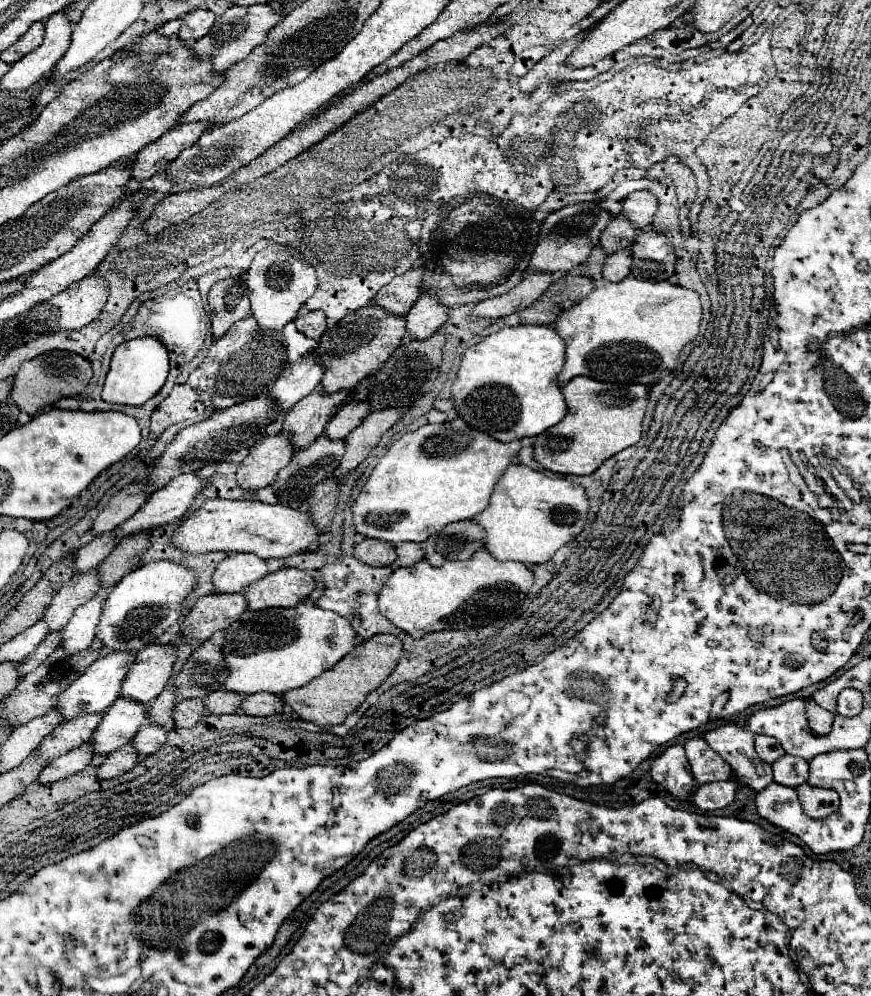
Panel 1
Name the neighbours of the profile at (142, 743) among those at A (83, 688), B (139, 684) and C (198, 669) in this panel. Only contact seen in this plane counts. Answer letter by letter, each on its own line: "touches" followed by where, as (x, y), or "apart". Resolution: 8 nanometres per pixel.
A: apart
B: apart
C: apart

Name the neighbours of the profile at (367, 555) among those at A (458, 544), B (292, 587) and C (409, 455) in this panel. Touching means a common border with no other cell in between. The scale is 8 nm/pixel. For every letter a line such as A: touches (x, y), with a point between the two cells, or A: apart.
A: apart
B: apart
C: touches (380, 539)

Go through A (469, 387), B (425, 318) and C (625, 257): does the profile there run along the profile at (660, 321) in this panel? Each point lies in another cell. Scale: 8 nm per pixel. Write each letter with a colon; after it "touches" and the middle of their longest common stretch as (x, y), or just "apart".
A: touches (565, 353)
B: apart
C: touches (620, 280)

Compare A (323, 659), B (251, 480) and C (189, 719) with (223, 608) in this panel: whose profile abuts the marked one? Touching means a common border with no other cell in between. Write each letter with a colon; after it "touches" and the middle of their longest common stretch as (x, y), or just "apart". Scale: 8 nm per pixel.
A: touches (236, 620)
B: apart
C: apart

